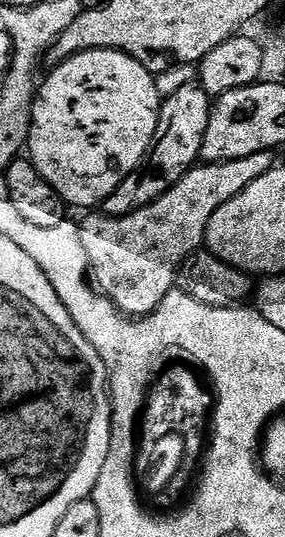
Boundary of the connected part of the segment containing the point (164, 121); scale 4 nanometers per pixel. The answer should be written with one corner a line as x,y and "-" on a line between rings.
198,82
190,83
177,89
177,93
166,96
159,109
159,124
153,133
147,155
133,173
129,173
117,185
117,189
102,203
102,214
108,217
122,217
155,203
185,173
200,162
201,145
205,141
205,129
209,129
209,117
213,106
212,96
199,86

